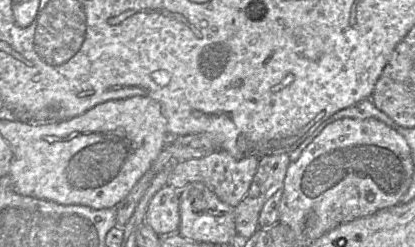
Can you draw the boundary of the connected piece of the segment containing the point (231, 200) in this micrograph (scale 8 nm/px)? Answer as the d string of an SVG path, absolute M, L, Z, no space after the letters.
M217 150L201 158L191 158L175 163L167 185L175 187L180 192L189 183L202 182L222 202L235 208L247 194L258 164L259 158L256 156L236 159L226 151Z

